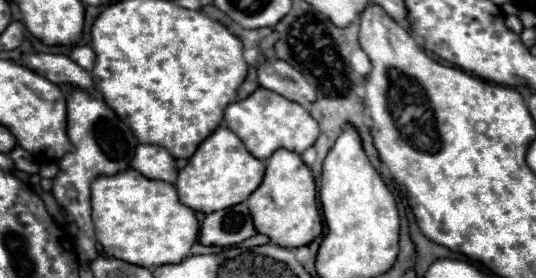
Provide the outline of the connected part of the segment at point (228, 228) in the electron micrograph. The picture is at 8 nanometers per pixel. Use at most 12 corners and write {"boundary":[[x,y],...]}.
{"boundary":[[246,202],[212,212],[204,246],[236,246],[256,234]]}

